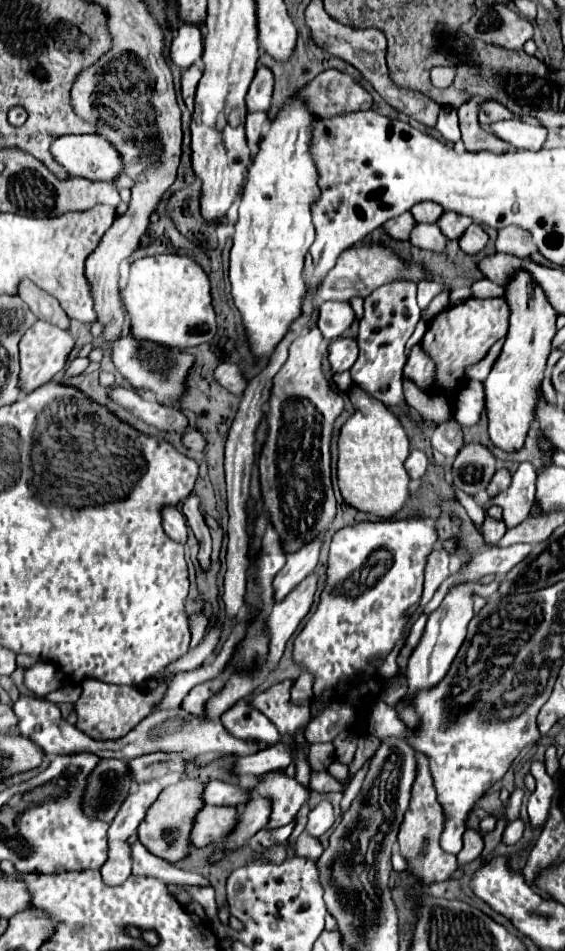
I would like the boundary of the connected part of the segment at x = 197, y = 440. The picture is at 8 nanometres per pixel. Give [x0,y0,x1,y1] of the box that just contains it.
[181,431,205,451]

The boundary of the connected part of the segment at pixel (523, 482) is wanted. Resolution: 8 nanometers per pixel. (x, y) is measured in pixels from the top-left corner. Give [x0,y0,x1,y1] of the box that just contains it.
[487,461,537,527]

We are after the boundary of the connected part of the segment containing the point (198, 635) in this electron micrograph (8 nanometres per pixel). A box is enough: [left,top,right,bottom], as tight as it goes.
[190,615,207,648]

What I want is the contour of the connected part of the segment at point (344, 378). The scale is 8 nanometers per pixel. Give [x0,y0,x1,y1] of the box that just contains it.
[332,371,354,393]

